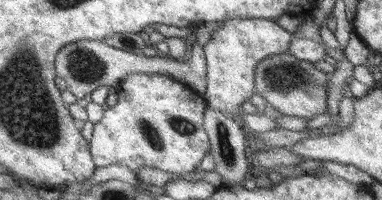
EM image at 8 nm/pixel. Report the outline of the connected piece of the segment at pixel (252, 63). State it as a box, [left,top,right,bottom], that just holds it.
[204,18,295,115]

